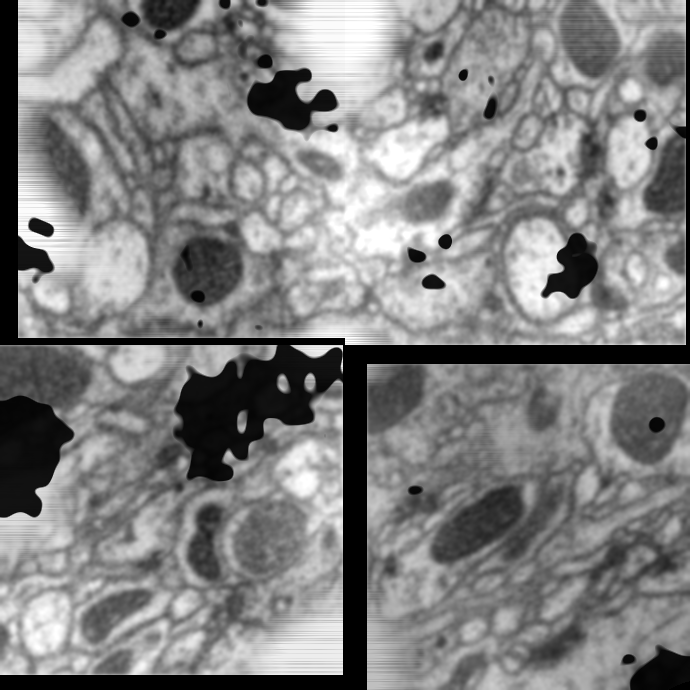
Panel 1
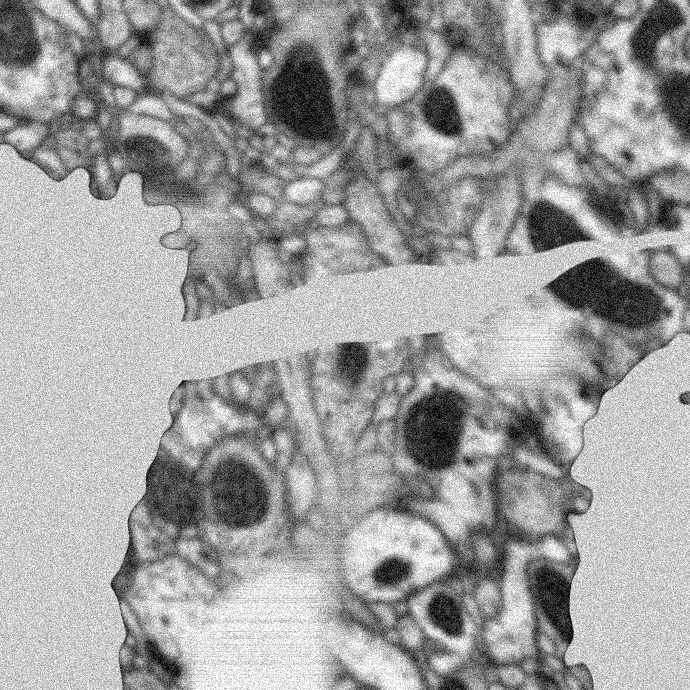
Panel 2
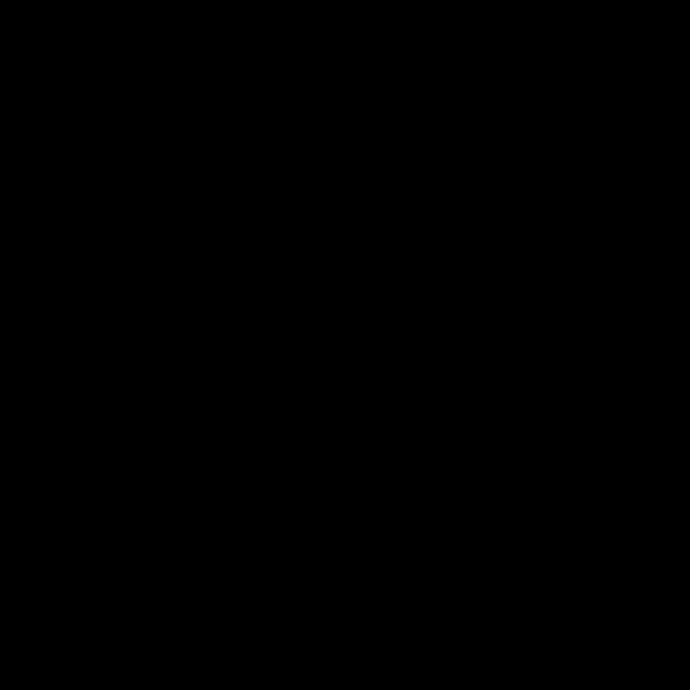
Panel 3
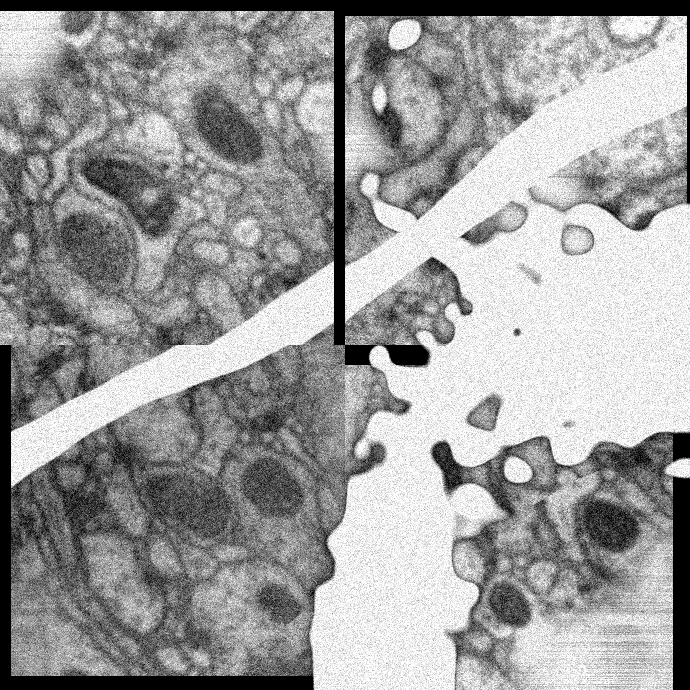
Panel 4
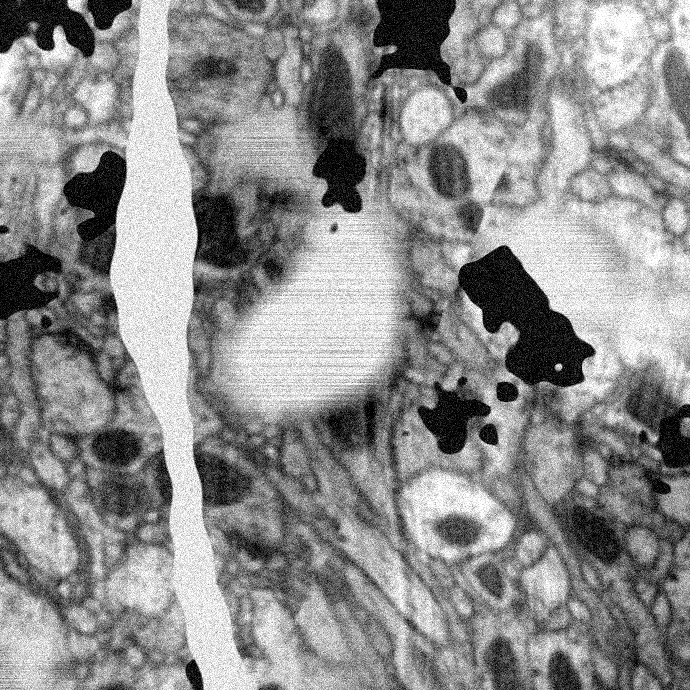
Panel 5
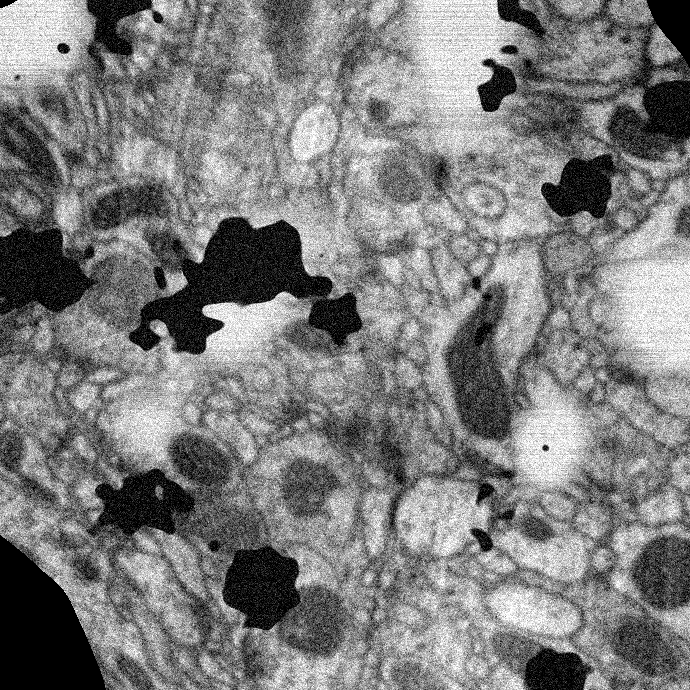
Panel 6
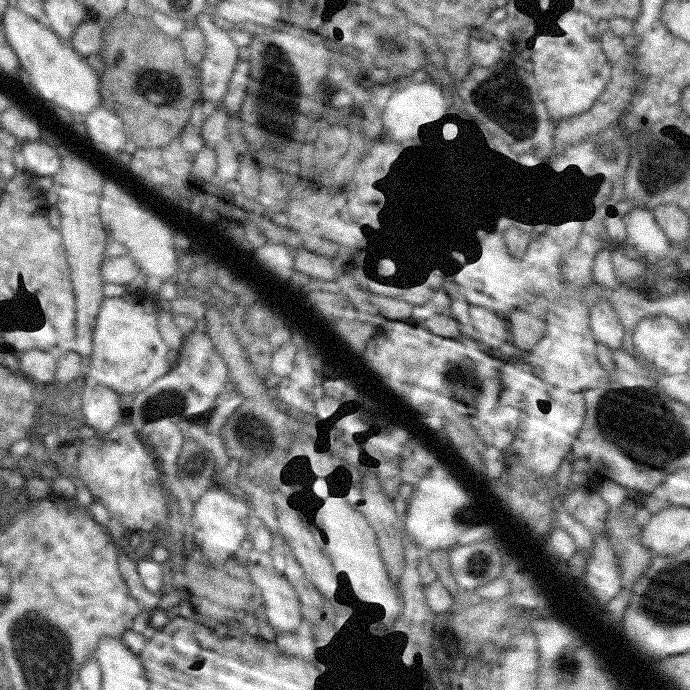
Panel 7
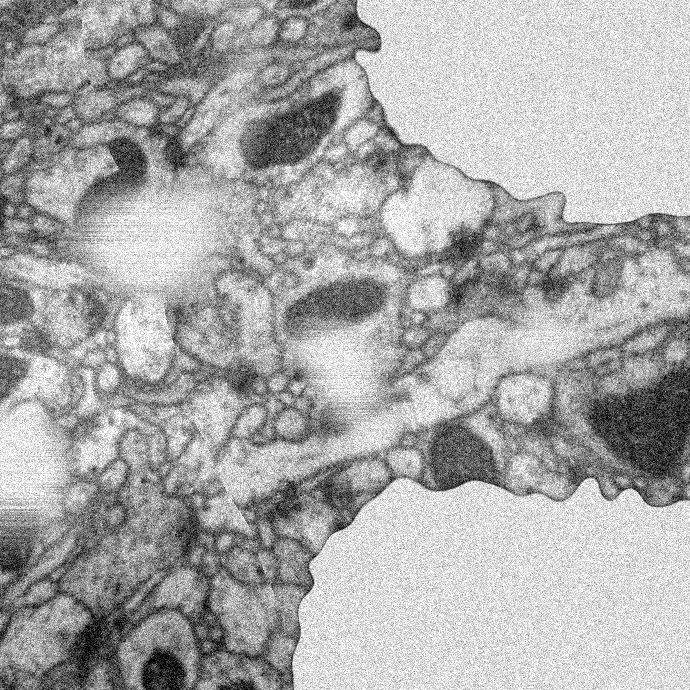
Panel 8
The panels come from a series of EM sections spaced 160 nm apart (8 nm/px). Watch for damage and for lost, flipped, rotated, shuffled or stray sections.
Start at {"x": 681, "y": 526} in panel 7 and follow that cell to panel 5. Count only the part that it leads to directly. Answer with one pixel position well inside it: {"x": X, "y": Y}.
{"x": 685, "y": 499}

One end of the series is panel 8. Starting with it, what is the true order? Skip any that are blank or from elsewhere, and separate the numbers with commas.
8, 1, 6, 4, 2, 5, 7

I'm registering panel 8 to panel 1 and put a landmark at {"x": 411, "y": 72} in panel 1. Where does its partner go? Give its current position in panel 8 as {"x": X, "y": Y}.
{"x": 206, "y": 588}

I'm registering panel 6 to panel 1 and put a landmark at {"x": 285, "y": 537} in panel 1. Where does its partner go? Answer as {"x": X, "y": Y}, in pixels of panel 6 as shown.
{"x": 131, "y": 305}

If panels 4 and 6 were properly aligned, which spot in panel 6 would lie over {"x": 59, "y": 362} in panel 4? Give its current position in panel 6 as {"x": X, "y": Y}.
{"x": 76, "y": 439}

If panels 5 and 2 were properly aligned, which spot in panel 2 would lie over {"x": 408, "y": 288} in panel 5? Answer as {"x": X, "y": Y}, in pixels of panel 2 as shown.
{"x": 401, "y": 221}

